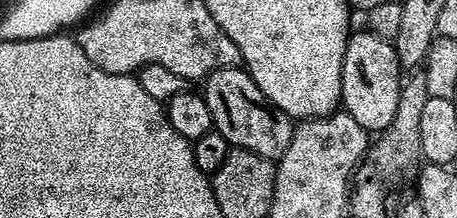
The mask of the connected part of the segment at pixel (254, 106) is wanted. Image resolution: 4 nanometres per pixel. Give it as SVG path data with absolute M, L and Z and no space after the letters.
M245 67L221 68L205 77L204 95L208 102L208 110L212 110L213 131L219 132L225 140L235 148L252 150L252 154L260 154L275 162L282 159L284 150L292 142L296 124L284 110L277 108L272 101L256 86Z

